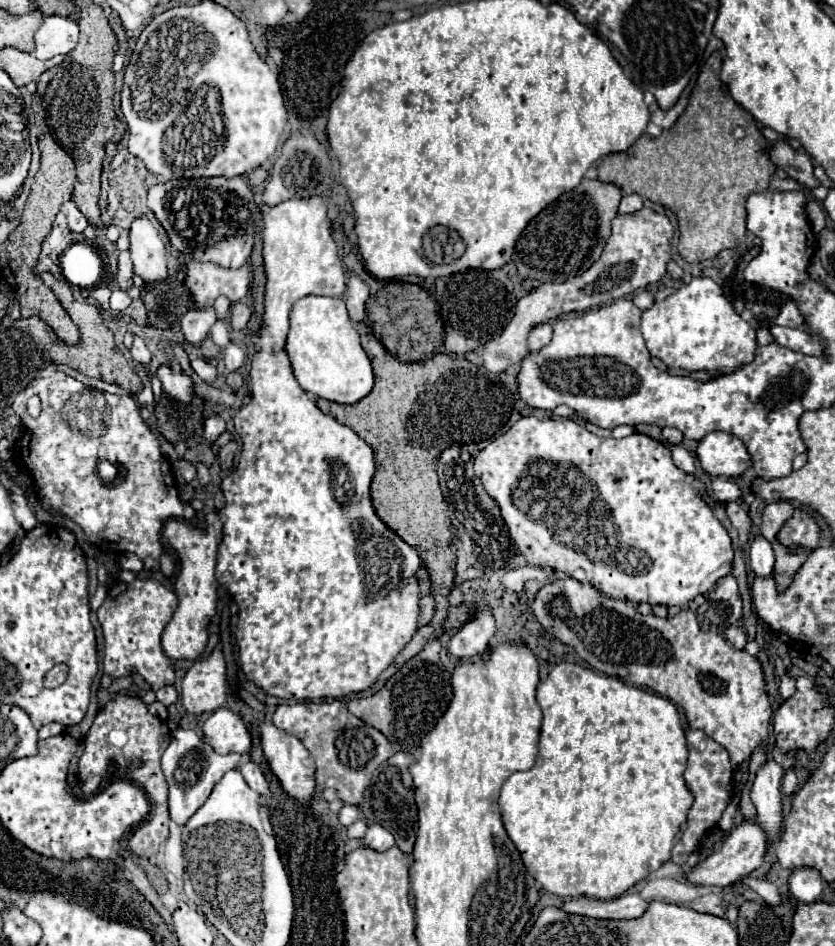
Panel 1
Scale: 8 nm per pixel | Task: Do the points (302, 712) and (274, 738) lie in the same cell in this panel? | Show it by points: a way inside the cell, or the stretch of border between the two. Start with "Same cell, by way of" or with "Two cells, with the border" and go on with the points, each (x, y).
Two cells, with the border (270, 718), (275, 727), (300, 739), (305, 749), (312, 755), (315, 764), (313, 779), (316, 783), (316, 792)

